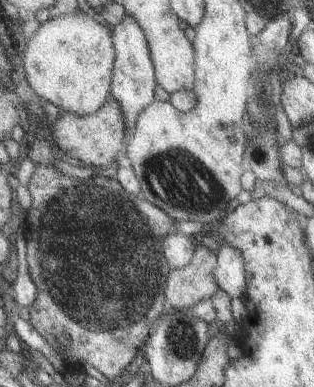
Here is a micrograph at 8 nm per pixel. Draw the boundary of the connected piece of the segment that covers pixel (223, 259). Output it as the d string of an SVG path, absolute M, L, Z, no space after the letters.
M225 244L220 245L218 252L213 270L215 283L229 297L243 297L246 290L246 279L241 253L238 249Z

